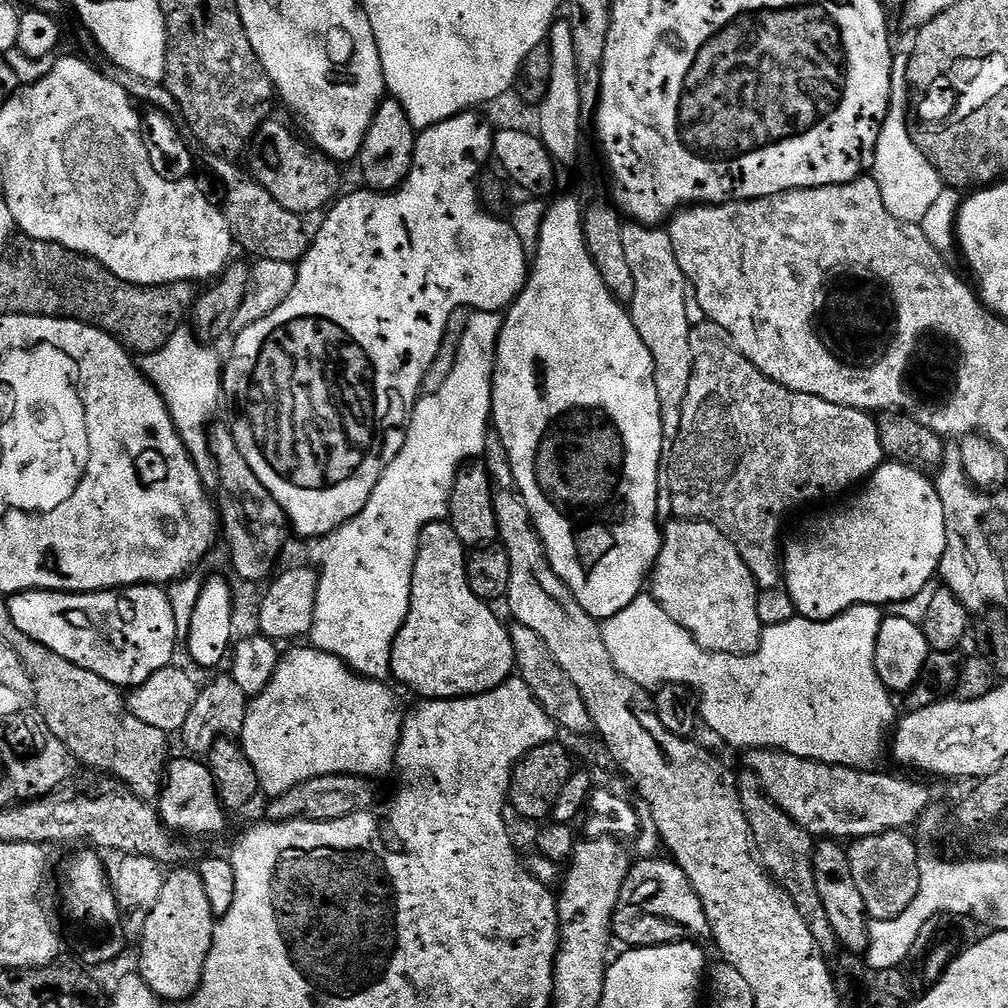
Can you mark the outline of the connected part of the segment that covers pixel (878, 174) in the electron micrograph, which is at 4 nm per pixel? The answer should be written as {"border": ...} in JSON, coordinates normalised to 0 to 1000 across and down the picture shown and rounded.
{"border":[[[896,59],[885,61],[885,101],[877,118],[875,129],[871,133],[869,150],[863,156],[863,174],[871,181],[871,188],[875,188],[875,200],[879,200],[879,208],[900,222],[913,222],[915,216],[927,204],[935,186],[931,169],[923,165],[919,153],[911,149],[911,145],[903,137],[901,128],[901,72]]]}

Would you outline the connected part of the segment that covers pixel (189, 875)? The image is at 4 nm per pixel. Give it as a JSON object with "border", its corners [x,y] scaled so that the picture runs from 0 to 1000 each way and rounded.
{"border":[[[175,859],[163,870],[161,887],[145,911],[137,943],[137,967],[160,990],[191,988],[202,969],[204,950],[210,941],[215,910],[211,908],[197,864]]]}

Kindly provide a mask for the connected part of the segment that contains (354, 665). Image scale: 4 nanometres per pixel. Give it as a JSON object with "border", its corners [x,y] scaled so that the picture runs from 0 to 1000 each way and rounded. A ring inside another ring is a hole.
{"border":[[[469,309],[465,317],[459,318],[460,330],[456,336],[454,343],[454,351],[452,352],[452,362],[450,367],[446,367],[446,375],[442,375],[442,380],[438,382],[438,387],[427,389],[418,392],[413,398],[413,405],[409,408],[409,416],[405,422],[405,430],[403,431],[403,438],[399,442],[399,446],[391,454],[391,458],[387,458],[387,462],[379,470],[379,474],[375,478],[375,482],[371,482],[371,486],[367,490],[367,494],[363,498],[363,502],[359,502],[359,506],[351,514],[347,514],[342,520],[324,528],[321,532],[311,535],[310,540],[310,556],[309,559],[315,564],[317,576],[315,577],[315,589],[313,590],[313,603],[310,606],[310,625],[308,628],[309,642],[320,645],[323,648],[331,649],[340,656],[349,666],[356,668],[369,675],[382,676],[388,670],[389,655],[389,639],[390,634],[395,629],[395,625],[401,620],[401,614],[405,608],[407,601],[407,585],[409,584],[409,570],[411,569],[411,558],[417,543],[415,542],[415,534],[417,527],[420,526],[422,520],[438,516],[443,513],[444,499],[446,498],[446,490],[450,482],[450,474],[452,467],[456,461],[481,451],[486,436],[486,418],[488,416],[488,370],[492,360],[492,344],[494,343],[494,335],[498,331],[498,323],[500,322],[500,313],[496,310],[474,310]]]}

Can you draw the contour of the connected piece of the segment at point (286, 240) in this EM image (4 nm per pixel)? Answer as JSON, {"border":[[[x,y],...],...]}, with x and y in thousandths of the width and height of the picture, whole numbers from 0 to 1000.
{"border":[[[210,157],[210,160],[205,160],[205,170],[218,178],[220,193],[222,196],[221,211],[224,220],[228,224],[228,232],[231,239],[235,243],[238,242],[244,249],[254,258],[271,258],[272,260],[288,260],[292,263],[297,263],[301,258],[302,253],[306,251],[306,243],[308,241],[308,230],[302,227],[303,219],[297,214],[293,214],[288,208],[284,208],[284,204],[279,204],[278,201],[272,200],[272,196],[268,196],[268,192],[264,188],[260,188],[258,182],[250,178],[249,174],[241,166],[238,167],[226,157]]]}

